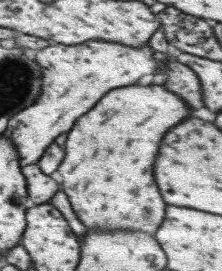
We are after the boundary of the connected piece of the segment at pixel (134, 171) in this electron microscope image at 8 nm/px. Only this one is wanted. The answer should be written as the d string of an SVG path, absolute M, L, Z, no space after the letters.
M131 85L131 87L121 87L105 93L97 105L81 115L71 131L67 133L67 141L63 143L65 157L61 165L57 166L57 173L63 177L61 189L67 195L73 213L77 219L93 231L111 231L111 229L137 229L137 231L147 231L149 235L155 233L159 223L163 221L165 213L165 203L155 187L151 169L153 161L159 149L161 137L169 131L169 127L177 125L181 119L189 115L187 105L177 99L175 93L169 93L161 85Z

